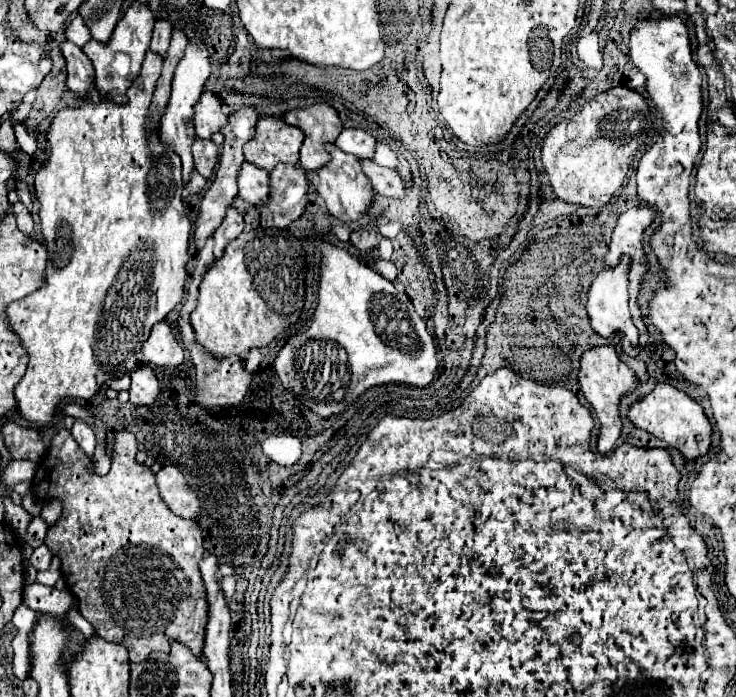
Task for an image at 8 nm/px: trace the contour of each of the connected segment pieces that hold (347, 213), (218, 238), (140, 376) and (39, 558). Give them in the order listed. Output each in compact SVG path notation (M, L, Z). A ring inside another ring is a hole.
M334 143L326 145L326 151L330 153L330 161L318 171L320 177L320 185L318 185L318 195L324 199L328 211L342 219L342 221L354 221L360 215L364 215L364 211L368 209L374 191L372 185L368 183L368 177L362 175L360 171L360 161L354 155L348 155L344 151L340 151Z
M230 205L226 209L222 225L214 233L214 241L216 241L216 245L214 245L214 257L220 257L222 251L224 251L224 247L242 233L242 227L244 227L242 217L244 217L244 211L238 211L234 205Z
M140 367L130 373L132 385L128 389L130 401L134 405L152 405L158 395L158 379L150 367Z
M40 545L38 549L34 549L34 553L32 553L32 557L28 559L28 563L30 563L36 571L46 571L46 569L50 567L50 563L52 563L52 553L48 551L46 545Z

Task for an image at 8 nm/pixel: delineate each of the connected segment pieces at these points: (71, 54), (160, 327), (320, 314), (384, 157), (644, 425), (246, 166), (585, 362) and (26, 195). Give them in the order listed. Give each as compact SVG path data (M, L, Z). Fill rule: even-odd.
M60 41L60 51L66 59L68 81L66 85L80 97L88 93L88 87L94 83L94 67L90 59L82 53L82 49L72 41Z
M158 321L152 327L152 333L142 347L142 357L144 357L144 363L154 365L154 367L182 365L184 349L166 321Z
M310 239L310 241L322 255L318 277L318 303L312 313L310 325L304 331L290 335L286 339L286 345L278 351L274 369L282 385L288 391L296 393L304 403L308 403L306 407L312 409L322 419L328 419L344 411L358 395L376 385L406 383L414 387L426 387L438 371L436 341L434 335L428 331L426 323L412 307L408 295L400 291L392 281L376 273L368 263L362 263L360 259L352 257L346 249L336 247L324 239Z
M378 143L378 145L376 145L374 161L376 161L378 165L382 165L382 167L390 167L390 169L394 169L394 167L398 165L396 155L394 155L394 153L392 153L392 149L390 149L388 145L384 145L384 143Z
M656 383L652 393L644 395L640 401L636 401L628 409L628 417L638 429L644 429L644 431L652 433L654 437L666 441L670 447L678 449L682 455L686 455L690 459L696 459L710 449L712 427L702 411L702 407L694 399L690 399L684 391L676 389L670 383Z
M244 161L238 171L238 197L258 205L268 199L268 171Z
M598 345L582 353L580 357L580 371L578 371L578 385L588 403L594 407L598 419L600 419L600 433L598 433L598 451L610 453L616 445L616 439L620 437L620 415L618 415L618 401L622 393L636 389L636 375L632 369L628 369L616 355L614 345Z
M16 181L16 193L18 193L18 197L20 197L20 203L24 203L28 209L32 209L34 201L32 201L30 189L28 189L28 185L26 185L24 181Z

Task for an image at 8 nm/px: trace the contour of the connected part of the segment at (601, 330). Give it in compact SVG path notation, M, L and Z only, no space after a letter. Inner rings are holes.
M622 257L620 263L614 269L604 269L600 271L590 289L588 289L588 301L586 301L586 311L590 317L590 325L592 329L602 335L602 337L610 337L612 333L622 333L624 337L630 339L630 343L636 347L638 345L638 329L634 327L632 319L630 319L630 311L628 311L628 259Z

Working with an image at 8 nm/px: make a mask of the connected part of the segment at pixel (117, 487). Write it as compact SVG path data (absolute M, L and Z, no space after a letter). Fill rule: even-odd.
M68 429L56 433L50 449L38 463L32 487L40 501L54 497L62 501L62 515L54 525L50 525L44 543L56 557L60 557L62 575L74 577L66 581L72 581L68 583L68 589L78 599L80 613L104 639L126 645L132 663L144 661L152 651L168 651L168 639L180 641L200 657L204 645L204 623L208 621L204 583L198 571L198 563L204 557L202 531L196 521L176 517L168 507L164 507L156 491L154 473L134 459L136 451L136 437L132 431L114 431L112 467L110 473L102 477L90 469L92 459L80 449Z

